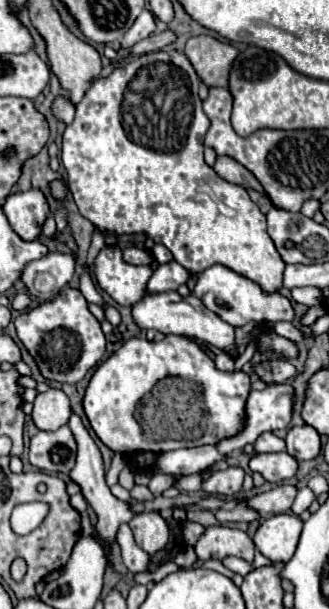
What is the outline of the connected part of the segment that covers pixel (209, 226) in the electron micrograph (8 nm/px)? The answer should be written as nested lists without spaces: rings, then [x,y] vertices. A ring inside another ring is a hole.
[[[178,50],[144,54],[128,62],[124,68],[114,70],[108,78],[96,80],[78,102],[74,122],[64,130],[62,164],[68,172],[72,198],[80,214],[96,228],[118,236],[146,234],[156,244],[164,244],[174,254],[174,260],[194,276],[206,266],[224,264],[226,268],[254,280],[262,292],[280,292],[286,264],[266,232],[266,216],[242,186],[222,182],[222,178],[218,178],[218,174],[214,174],[204,162],[202,142],[210,120],[202,112],[198,86],[200,80],[194,66]],[[134,80],[146,82],[146,86],[136,90],[132,86]],[[148,100],[152,102],[152,110],[146,108]]]

